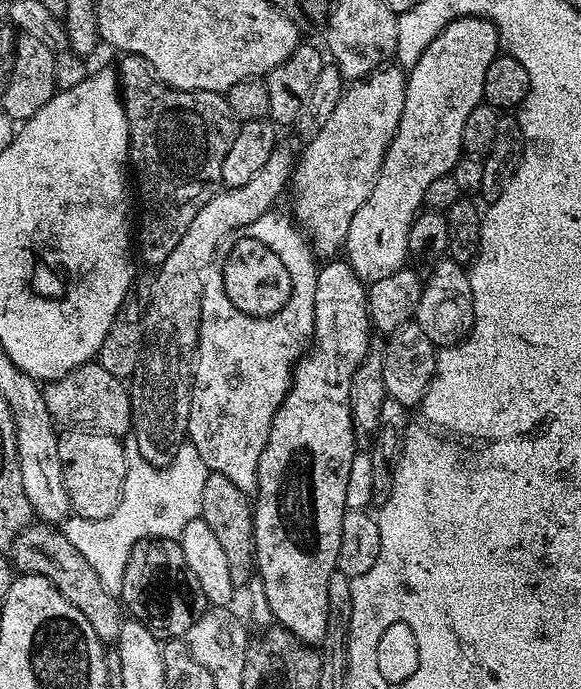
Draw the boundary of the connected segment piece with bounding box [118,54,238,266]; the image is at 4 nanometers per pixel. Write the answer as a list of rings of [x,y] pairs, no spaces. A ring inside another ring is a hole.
[[[124,54],[119,59],[120,98],[124,101],[128,123],[128,158],[134,173],[134,188],[140,191],[140,204],[144,207],[140,224],[138,220],[138,256],[151,266],[159,266],[170,258],[170,250],[182,242],[182,234],[186,234],[186,226],[194,222],[194,214],[198,214],[221,187],[222,158],[226,158],[226,150],[230,150],[230,142],[234,142],[238,121],[221,93],[169,88],[156,79],[141,56]]]

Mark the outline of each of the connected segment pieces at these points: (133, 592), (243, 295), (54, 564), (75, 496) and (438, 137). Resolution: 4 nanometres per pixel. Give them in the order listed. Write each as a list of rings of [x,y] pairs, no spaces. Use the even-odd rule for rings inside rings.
[[[146,539],[133,546],[130,558],[126,562],[126,574],[122,574],[122,586],[118,596],[123,607],[130,613],[131,619],[141,620],[146,630],[150,630],[150,634],[154,634],[161,642],[184,638],[194,622],[209,607],[207,598],[202,594],[202,586],[198,586],[198,578],[194,578],[190,566],[186,566],[186,557],[182,554],[179,539]]]
[[[273,210],[265,214],[262,218],[258,218],[254,222],[250,222],[250,226],[242,226],[238,230],[234,230],[230,234],[226,234],[226,238],[222,238],[222,242],[216,247],[214,258],[210,262],[210,266],[204,271],[204,281],[202,282],[202,298],[200,299],[200,341],[196,344],[196,359],[194,361],[194,371],[192,374],[192,401],[190,402],[190,416],[188,418],[188,435],[187,439],[194,446],[194,450],[198,450],[198,454],[202,454],[202,462],[207,466],[209,472],[217,472],[226,478],[230,478],[230,482],[234,482],[234,486],[238,486],[238,490],[242,490],[247,494],[255,493],[256,483],[258,482],[258,458],[262,458],[262,450],[266,446],[266,438],[272,429],[274,422],[274,414],[278,410],[278,406],[282,406],[282,402],[286,398],[288,389],[292,386],[292,369],[295,368],[297,360],[309,351],[310,345],[314,340],[314,290],[316,289],[316,273],[318,271],[318,260],[312,251],[312,245],[305,233],[287,215],[279,216],[279,211]]]
[[[32,522],[16,536],[10,549],[10,563],[17,573],[30,576],[44,576],[56,587],[58,594],[70,602],[82,613],[82,618],[94,626],[94,634],[102,642],[115,642],[120,639],[120,631],[126,619],[125,609],[118,599],[117,593],[106,590],[102,586],[102,578],[94,574],[90,562],[70,546],[63,531],[57,530],[46,522]]]
[[[68,430],[57,442],[58,458],[62,462],[62,478],[71,511],[82,518],[101,520],[118,506],[126,478],[128,459],[124,445],[117,437],[91,430]]]
[[[458,16],[436,35],[426,50],[422,50],[422,58],[418,58],[416,65],[407,69],[406,102],[402,106],[402,118],[396,127],[396,136],[386,150],[386,158],[382,162],[378,182],[374,182],[374,190],[370,190],[370,198],[366,198],[358,214],[350,218],[350,230],[342,249],[348,265],[365,285],[382,282],[382,278],[390,278],[390,274],[405,267],[409,259],[410,226],[421,211],[430,182],[451,173],[462,158],[462,130],[466,127],[466,118],[470,118],[470,114],[474,114],[483,101],[486,70],[500,51],[500,35],[489,20],[482,16]]]

